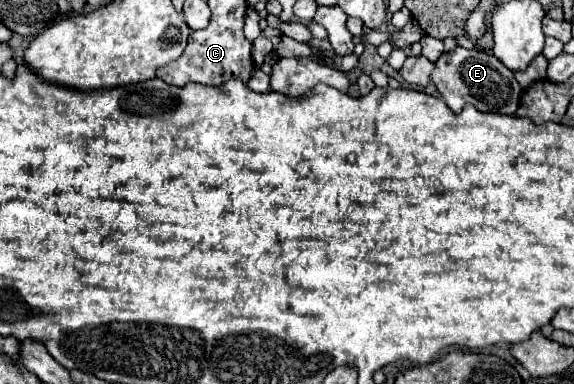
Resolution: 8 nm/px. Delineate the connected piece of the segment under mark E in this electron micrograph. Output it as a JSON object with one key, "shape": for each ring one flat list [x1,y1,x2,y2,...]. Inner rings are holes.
{"shape":[[454,48,452,52,444,52,436,68,432,72,432,82,436,84,438,92,442,94,444,102,452,108,454,114,460,114,464,104,474,104,480,112,500,112,500,114,514,114,520,106,522,86,514,78,514,72,508,70,494,54,486,50,466,50]]}

